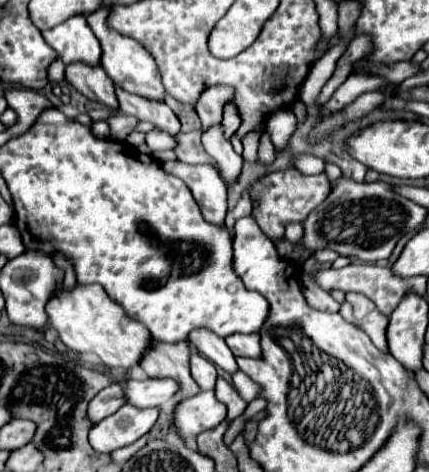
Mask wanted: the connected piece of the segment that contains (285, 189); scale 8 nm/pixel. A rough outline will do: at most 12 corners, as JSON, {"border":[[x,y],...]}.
{"border":[[273,171],[251,189],[253,217],[279,241],[331,191],[327,173]]}

